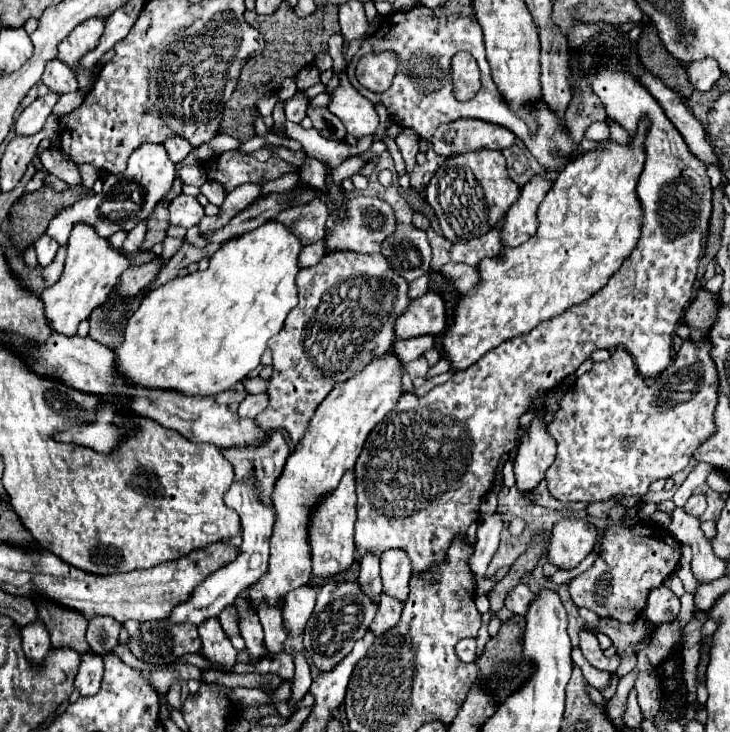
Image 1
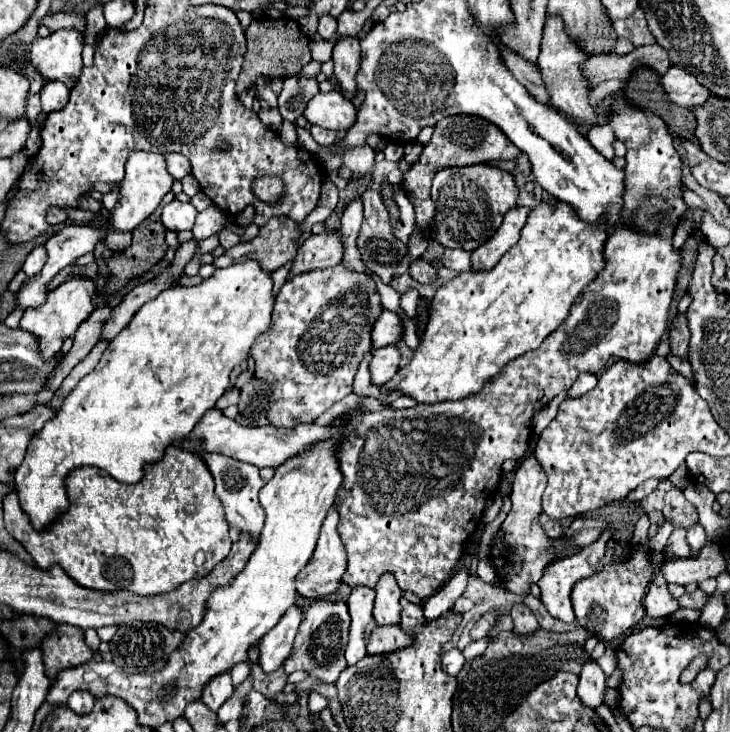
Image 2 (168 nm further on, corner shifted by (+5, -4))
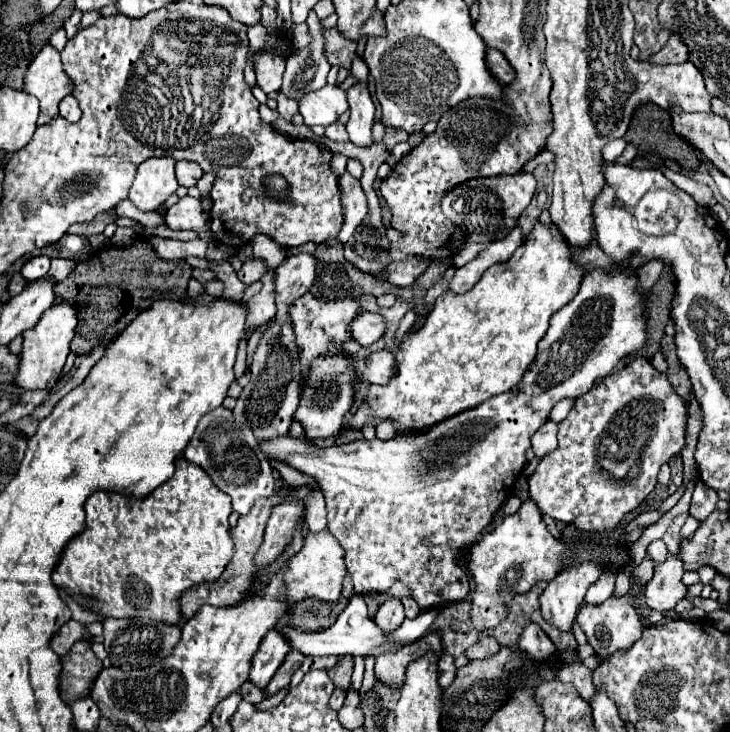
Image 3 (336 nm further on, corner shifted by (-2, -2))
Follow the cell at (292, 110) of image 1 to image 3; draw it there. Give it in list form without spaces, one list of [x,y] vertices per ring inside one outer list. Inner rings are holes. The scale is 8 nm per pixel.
[[[313,12],[307,18],[307,26],[311,36],[309,46],[293,50],[283,72],[281,92],[285,92],[293,100],[301,100],[301,96],[305,96],[307,92],[323,88],[327,84],[327,74],[331,68],[325,58],[325,38],[321,32],[321,24]]]

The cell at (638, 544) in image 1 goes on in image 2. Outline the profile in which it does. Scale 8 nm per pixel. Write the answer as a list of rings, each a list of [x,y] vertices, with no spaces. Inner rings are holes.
[[[634,550],[628,560],[616,564],[608,564],[598,568],[592,576],[576,582],[572,590],[572,606],[576,612],[576,620],[582,628],[596,634],[600,640],[608,642],[626,630],[634,628],[644,616],[644,594],[648,590],[650,580],[654,578],[654,564],[650,562],[648,552]]]

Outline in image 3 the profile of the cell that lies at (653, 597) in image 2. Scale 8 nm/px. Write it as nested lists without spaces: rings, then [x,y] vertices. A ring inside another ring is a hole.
[[[667,556],[663,564],[655,568],[651,582],[645,586],[645,602],[651,610],[665,612],[673,610],[679,600],[685,598],[687,588],[683,584],[683,562],[679,558]]]

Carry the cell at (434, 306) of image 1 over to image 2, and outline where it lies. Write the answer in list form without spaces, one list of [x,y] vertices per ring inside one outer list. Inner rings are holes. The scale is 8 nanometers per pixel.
[[[384,310],[384,314],[380,314],[380,318],[374,324],[372,344],[376,348],[382,348],[382,346],[390,346],[390,344],[400,342],[402,334],[404,334],[404,324],[402,322],[404,322],[404,318],[400,314]]]

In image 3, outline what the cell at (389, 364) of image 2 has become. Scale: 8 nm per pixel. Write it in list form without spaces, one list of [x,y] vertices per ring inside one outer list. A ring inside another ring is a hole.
[[[379,350],[359,360],[353,360],[351,356],[343,356],[343,352],[339,354],[329,352],[327,356],[319,356],[319,360],[311,364],[311,374],[307,376],[307,380],[303,380],[299,408],[295,410],[295,420],[303,426],[305,436],[311,440],[335,436],[343,426],[345,414],[355,402],[355,394],[357,394],[355,382],[387,384],[389,378],[393,376],[393,366],[395,366],[395,358],[389,350]]]

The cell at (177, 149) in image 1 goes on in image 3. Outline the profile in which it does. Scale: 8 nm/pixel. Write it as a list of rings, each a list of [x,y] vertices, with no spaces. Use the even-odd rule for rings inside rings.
[[[177,162],[177,182],[185,188],[191,188],[197,184],[197,180],[203,176],[203,170],[195,162]]]

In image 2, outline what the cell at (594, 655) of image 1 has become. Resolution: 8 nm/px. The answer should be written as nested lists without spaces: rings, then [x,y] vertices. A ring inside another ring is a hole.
[[[592,658],[586,660],[582,664],[580,684],[578,684],[580,700],[590,708],[598,708],[604,700],[604,686],[606,686],[606,676],[602,668],[596,664],[596,660]]]

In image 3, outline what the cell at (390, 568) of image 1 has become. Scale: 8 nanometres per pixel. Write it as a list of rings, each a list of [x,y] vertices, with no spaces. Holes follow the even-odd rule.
[[[399,598],[387,600],[387,602],[379,608],[379,612],[375,614],[373,620],[375,620],[377,628],[381,628],[383,634],[395,632],[395,628],[399,628],[399,624],[403,624],[403,620],[405,620],[403,604],[399,602]]]

